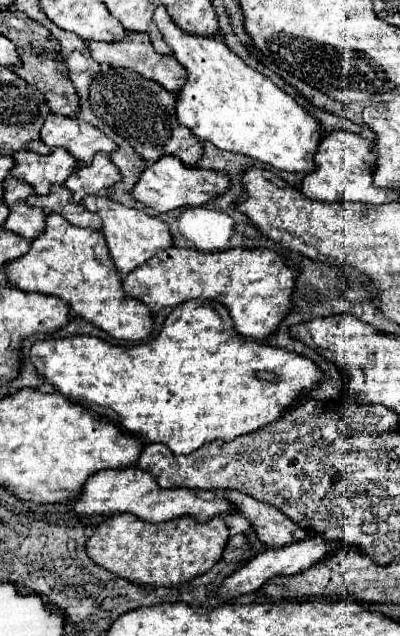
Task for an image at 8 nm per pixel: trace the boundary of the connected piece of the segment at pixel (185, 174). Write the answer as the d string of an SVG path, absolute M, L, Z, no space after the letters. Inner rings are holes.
M162 156L158 162L148 164L148 168L142 172L138 184L132 190L132 196L140 200L142 204L154 208L156 212L170 212L176 208L186 206L204 206L216 196L228 192L230 178L226 172L216 170L200 170L200 168L188 168L174 156Z

